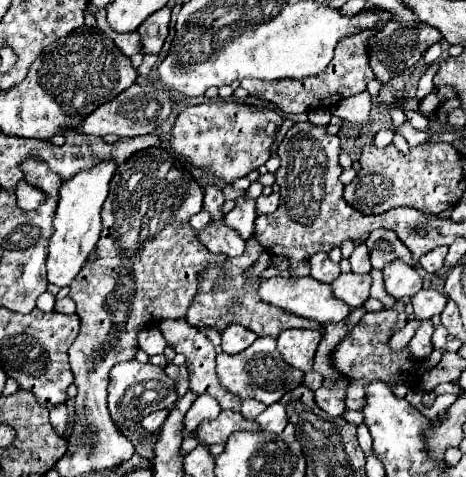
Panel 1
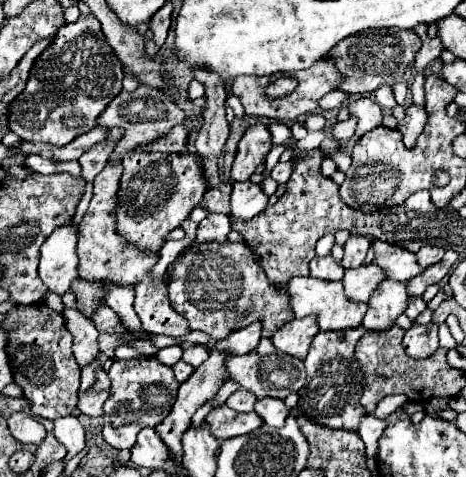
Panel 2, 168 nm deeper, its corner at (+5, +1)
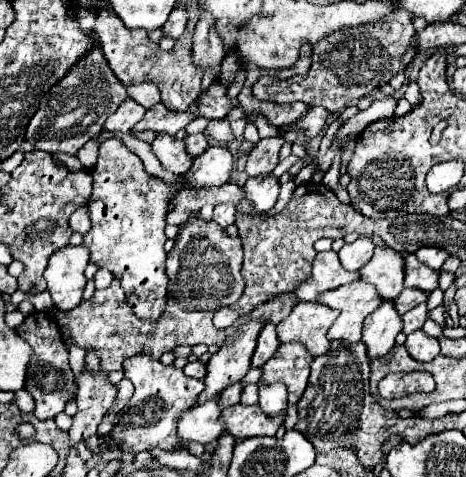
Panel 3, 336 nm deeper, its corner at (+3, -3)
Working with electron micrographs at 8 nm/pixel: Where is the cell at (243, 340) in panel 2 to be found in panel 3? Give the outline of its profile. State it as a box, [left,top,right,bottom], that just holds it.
[251,325,279,367]

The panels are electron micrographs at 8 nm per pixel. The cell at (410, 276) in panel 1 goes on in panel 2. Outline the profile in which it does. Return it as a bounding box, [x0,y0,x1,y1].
[363,279,407,331]

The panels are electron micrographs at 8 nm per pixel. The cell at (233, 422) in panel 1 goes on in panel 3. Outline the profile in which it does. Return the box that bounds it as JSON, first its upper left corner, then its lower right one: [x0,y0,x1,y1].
[221,405,285,439]

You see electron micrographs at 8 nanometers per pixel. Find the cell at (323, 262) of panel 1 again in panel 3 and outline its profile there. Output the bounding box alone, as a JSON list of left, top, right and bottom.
[295,251,359,301]

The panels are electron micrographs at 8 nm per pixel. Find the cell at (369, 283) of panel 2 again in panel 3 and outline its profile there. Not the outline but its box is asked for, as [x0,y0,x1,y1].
[359,247,403,299]

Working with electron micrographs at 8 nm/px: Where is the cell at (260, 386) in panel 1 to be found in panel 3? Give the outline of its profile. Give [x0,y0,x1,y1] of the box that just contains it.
[259,343,311,403]

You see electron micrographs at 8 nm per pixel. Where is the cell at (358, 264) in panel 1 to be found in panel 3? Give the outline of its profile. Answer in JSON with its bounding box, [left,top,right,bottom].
[339,237,375,271]

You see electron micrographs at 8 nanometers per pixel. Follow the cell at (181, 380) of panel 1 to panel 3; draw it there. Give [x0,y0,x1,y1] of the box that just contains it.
[183,361,205,379]

